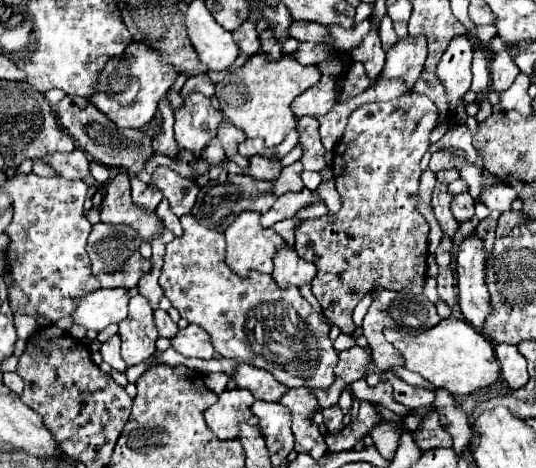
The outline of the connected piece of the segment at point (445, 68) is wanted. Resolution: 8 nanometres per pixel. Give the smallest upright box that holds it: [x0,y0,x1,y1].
[437,34,473,124]

